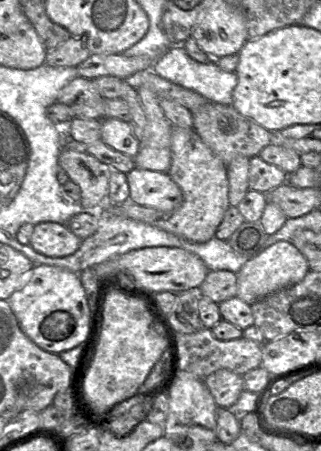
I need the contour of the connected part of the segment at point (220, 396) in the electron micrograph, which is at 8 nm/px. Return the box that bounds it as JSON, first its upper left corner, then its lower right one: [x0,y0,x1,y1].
[203,369,244,408]

